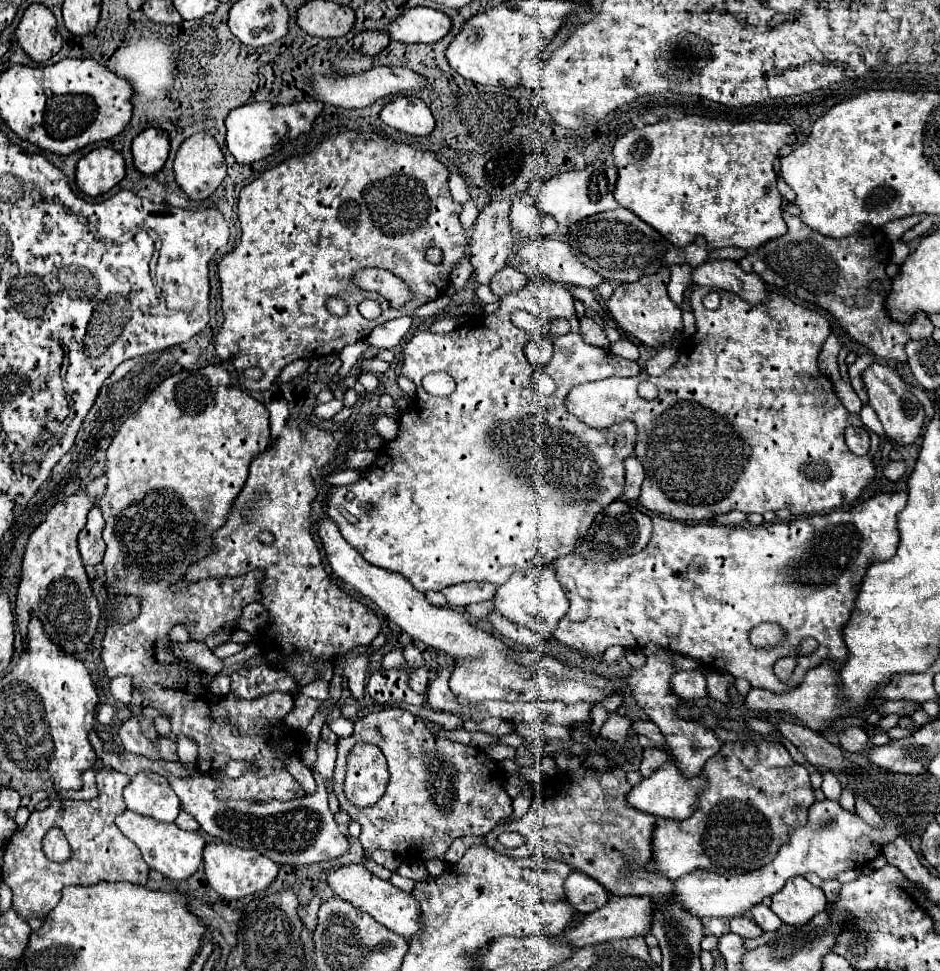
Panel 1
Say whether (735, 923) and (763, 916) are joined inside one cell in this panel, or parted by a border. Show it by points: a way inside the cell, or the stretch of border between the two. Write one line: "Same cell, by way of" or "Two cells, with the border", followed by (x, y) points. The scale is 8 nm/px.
Two cells, with the border (748, 916), (750, 916), (751, 919), (753, 919), (753, 921), (758, 926), (760, 926), (760, 928), (762, 928), (763, 933)

